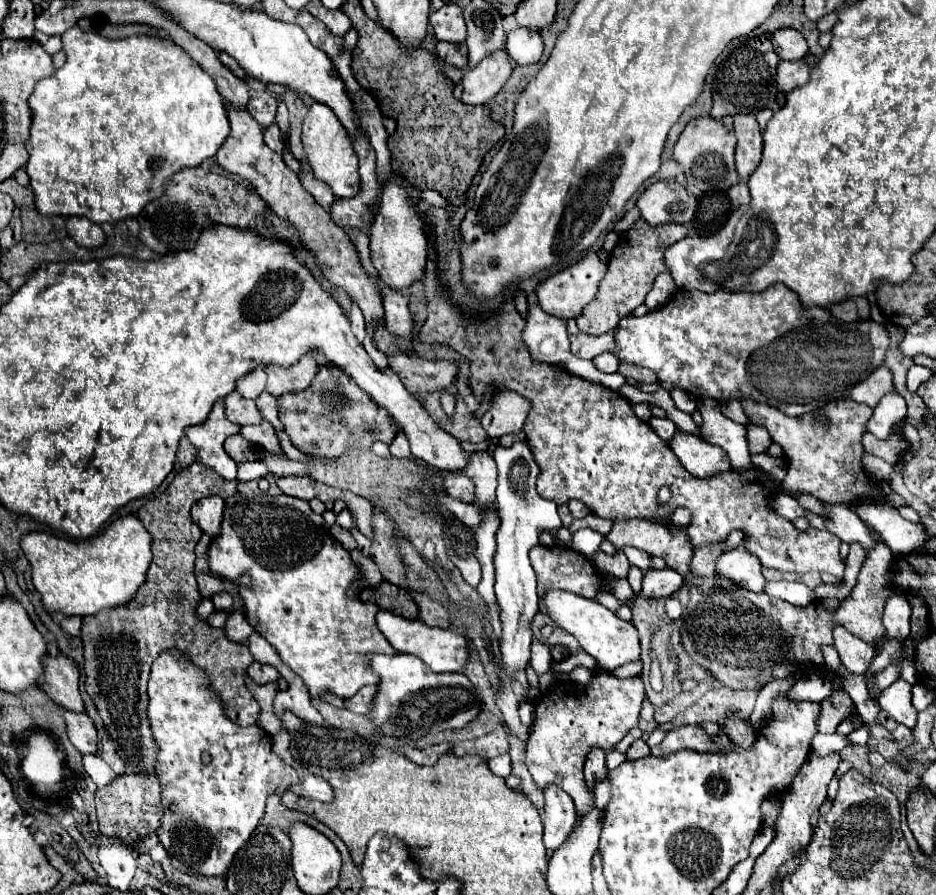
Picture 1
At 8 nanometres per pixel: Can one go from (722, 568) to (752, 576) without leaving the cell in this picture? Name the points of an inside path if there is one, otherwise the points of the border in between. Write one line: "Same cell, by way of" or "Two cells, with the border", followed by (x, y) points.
Same cell, by way of (737, 571)

